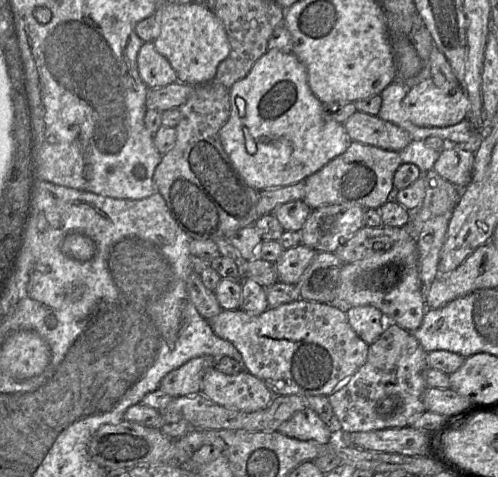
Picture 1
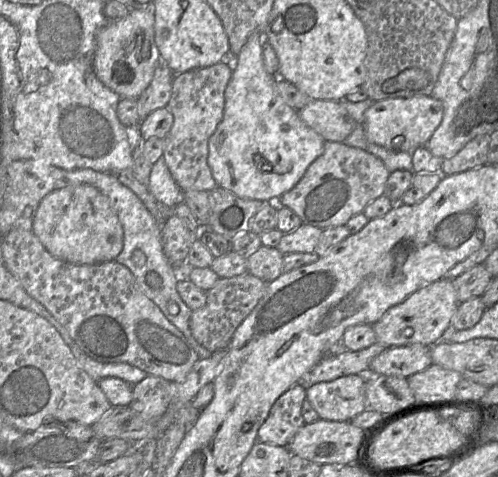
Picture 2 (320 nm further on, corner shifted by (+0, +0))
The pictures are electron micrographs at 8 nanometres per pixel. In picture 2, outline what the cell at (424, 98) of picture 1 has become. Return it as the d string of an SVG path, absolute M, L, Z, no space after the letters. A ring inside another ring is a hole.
M429 96L391 98L375 101L364 113L362 124L370 143L392 151L413 153L427 142L440 125L444 115L441 101Z

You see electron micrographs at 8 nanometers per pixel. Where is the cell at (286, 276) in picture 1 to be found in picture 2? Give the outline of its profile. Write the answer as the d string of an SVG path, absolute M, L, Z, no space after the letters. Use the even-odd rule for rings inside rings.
M261 245L247 256L248 272L269 283L283 273L283 257L277 247Z

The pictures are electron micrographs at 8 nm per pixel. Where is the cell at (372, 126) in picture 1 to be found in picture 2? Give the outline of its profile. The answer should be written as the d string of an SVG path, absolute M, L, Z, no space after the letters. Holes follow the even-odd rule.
M312 100L298 113L301 120L325 141L343 142L356 126L342 101Z

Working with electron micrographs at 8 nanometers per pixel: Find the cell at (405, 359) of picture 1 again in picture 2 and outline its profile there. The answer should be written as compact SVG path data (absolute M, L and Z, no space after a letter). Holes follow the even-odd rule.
M352 374L306 387L306 399L319 417L350 422L366 410L367 375Z

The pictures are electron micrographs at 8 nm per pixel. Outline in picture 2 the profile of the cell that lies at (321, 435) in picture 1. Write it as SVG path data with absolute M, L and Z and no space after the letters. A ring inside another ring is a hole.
M299 382L285 391L273 404L269 415L258 430L258 440L288 446L299 429L304 426L302 405L306 387Z

